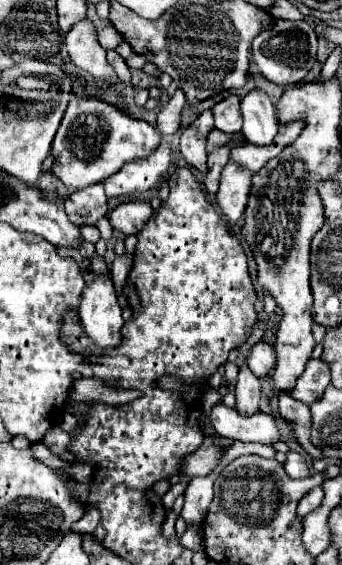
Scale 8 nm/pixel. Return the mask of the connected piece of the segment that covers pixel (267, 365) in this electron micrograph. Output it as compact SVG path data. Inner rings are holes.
M264 340L256 342L256 344L248 350L246 364L248 364L248 368L252 370L252 374L256 374L258 378L264 376L264 374L268 374L268 372L274 368L274 364L276 364L274 348L272 348L268 342L264 342Z

